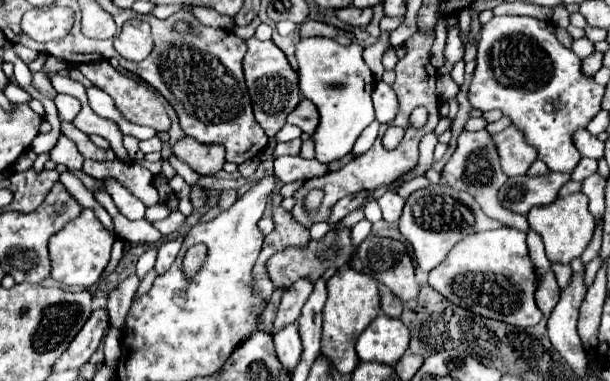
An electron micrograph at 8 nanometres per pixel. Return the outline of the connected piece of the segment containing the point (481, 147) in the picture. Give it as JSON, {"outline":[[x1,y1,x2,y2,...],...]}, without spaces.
{"outline":[[486,130,480,132,462,132,458,136,458,146,456,152,452,154,452,158,446,162,444,170,440,172,440,184,450,186,454,190,462,190,468,192,480,206,482,210,494,218,494,220,502,220,506,226,510,228,518,228,522,232,526,232,530,226,526,222,526,218,512,218,514,214,506,208,502,208,500,200,498,200,498,190,500,186,508,180,508,176,502,172,500,168,500,158,498,152,494,150,494,142,490,142,490,134]]}

